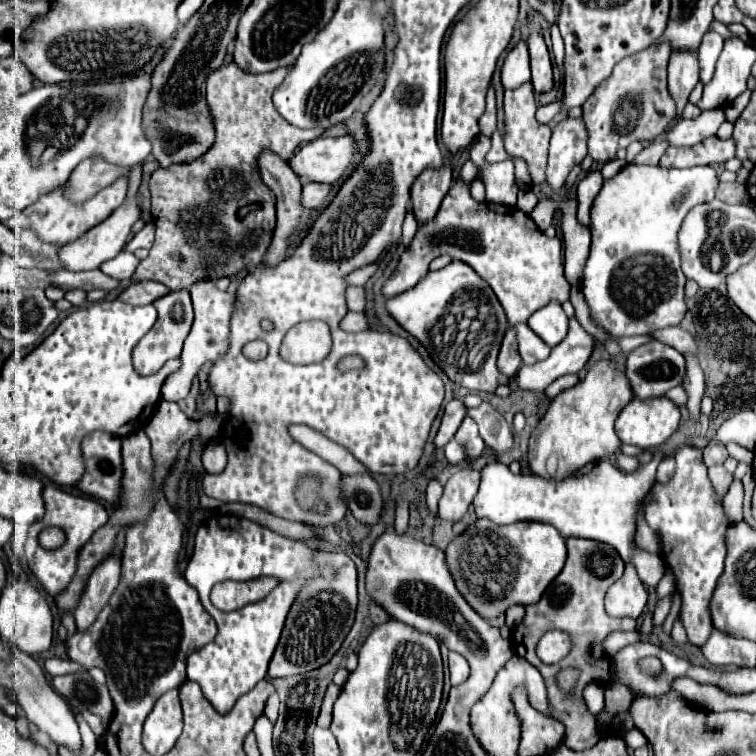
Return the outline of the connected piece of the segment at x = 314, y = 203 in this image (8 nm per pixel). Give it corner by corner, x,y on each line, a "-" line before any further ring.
306,183
302,189
302,203
306,209
326,209
336,195
334,185

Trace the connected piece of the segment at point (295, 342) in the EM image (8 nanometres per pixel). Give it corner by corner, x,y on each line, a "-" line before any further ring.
306,321
292,327
282,345
282,357
290,363
306,365
322,361
332,349
330,327
322,321

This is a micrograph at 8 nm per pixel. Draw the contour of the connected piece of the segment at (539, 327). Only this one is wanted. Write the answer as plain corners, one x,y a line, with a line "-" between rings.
556,301
548,303
546,307
538,309
534,315
530,315
528,325
550,347
556,347
558,343
562,343
568,333
568,317
562,311
560,303
556,303

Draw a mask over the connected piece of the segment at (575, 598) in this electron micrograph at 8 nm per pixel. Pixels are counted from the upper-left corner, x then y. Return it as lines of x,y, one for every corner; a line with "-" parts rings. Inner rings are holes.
566,539
566,547
568,547
568,561
564,565
564,569
560,571
560,575
550,583
548,587
548,595
544,593
542,599
534,605
526,607
526,615
522,619
520,627
512,629
512,647
514,653
524,657
526,661
530,661
544,677
546,687
548,687
548,699
550,699
550,707
552,707
552,717
562,721
566,725
566,731
570,733
570,709
576,707
576,699
570,693
560,691
556,682
556,675
561,669
555,669
554,665
546,665
540,663
540,659
536,654
536,646
538,639
542,637
544,631
550,629
562,629
566,633
572,635
572,651
570,651
570,660
567,656
564,662
560,663
561,668
576,667
580,672
578,683
574,687
574,691
582,691
586,687
586,683
590,681
608,681
610,669
608,663
598,663
600,655
602,655
602,641
610,631
636,631
636,621
634,619
614,619
608,617
604,611
604,595
606,589
622,577
624,573
624,561
618,555
616,549
612,549
606,543
598,543
598,541
590,541
590,539
-
594,553
594,565
590,563

